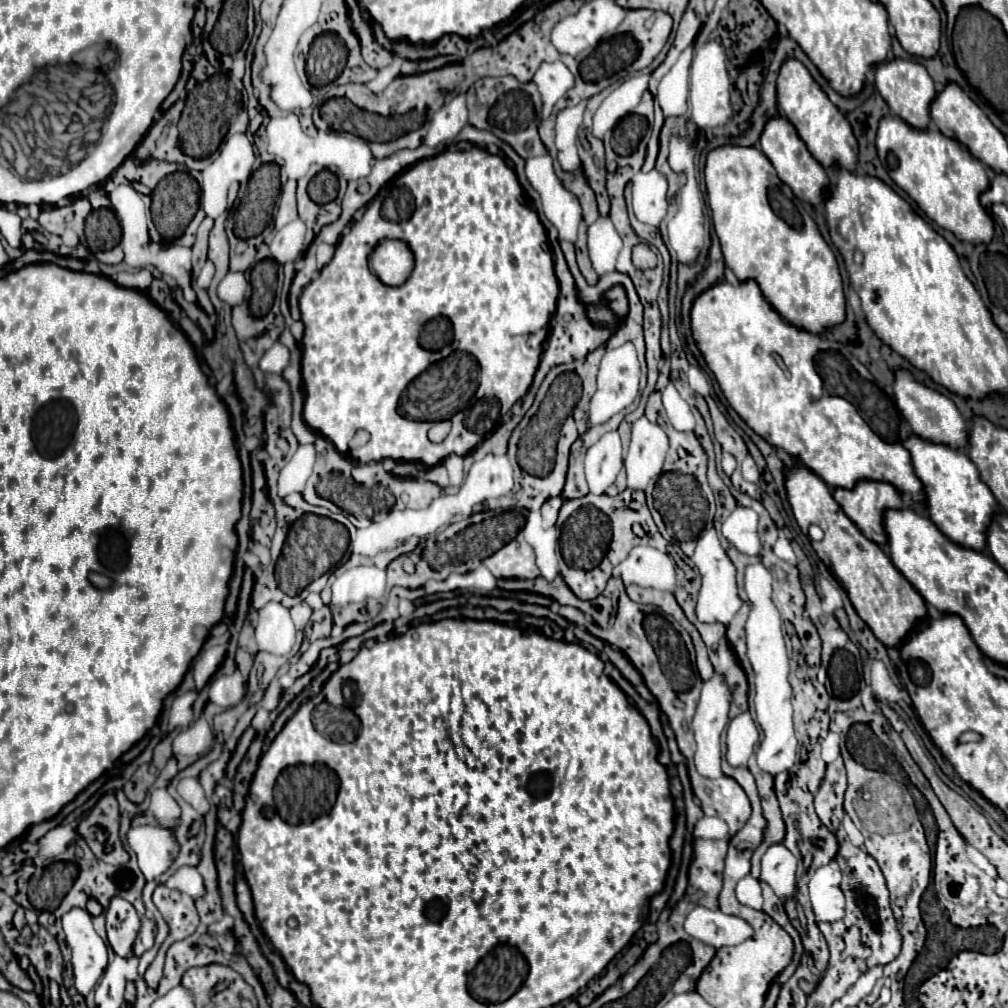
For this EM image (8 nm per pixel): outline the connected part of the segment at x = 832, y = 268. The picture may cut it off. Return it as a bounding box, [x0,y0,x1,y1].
[706,145,844,333]

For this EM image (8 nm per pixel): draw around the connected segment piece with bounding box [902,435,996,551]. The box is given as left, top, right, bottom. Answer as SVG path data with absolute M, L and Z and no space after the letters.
M910 435L902 441L902 445L910 451L914 473L922 481L926 493L926 515L950 541L976 551L984 549L986 529L990 525L992 513L996 511L996 499L988 485L982 483L980 473L970 457L962 449L932 443L918 435Z

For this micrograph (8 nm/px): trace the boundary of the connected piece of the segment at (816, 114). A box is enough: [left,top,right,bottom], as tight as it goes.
[776,57,858,171]

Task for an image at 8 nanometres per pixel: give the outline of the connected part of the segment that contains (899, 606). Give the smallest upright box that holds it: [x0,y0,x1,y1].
[784,461,926,645]

